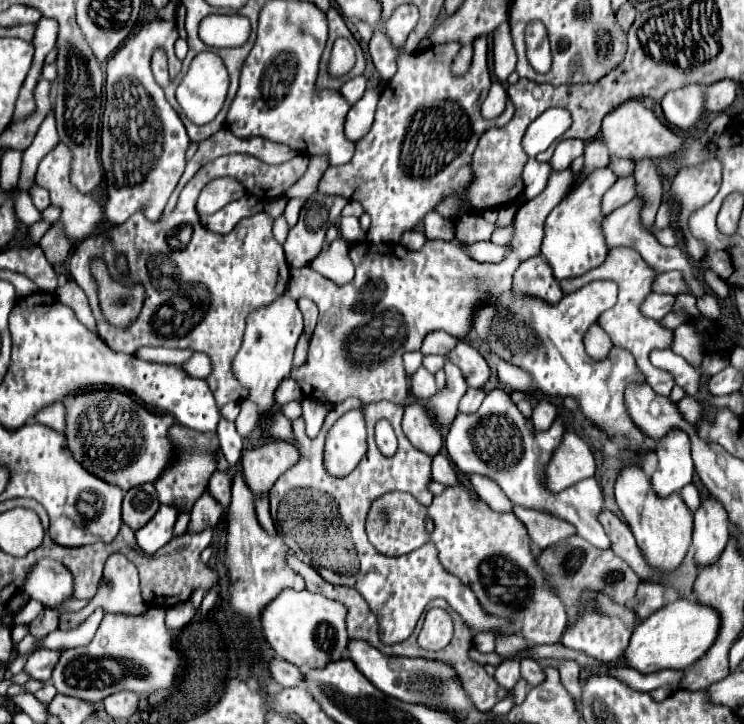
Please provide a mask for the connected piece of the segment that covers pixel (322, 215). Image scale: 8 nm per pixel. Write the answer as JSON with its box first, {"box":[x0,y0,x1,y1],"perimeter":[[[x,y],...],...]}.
{"box":[284,193,346,267],"perimeter":[[[316,193],[308,197],[300,211],[298,223],[290,227],[288,239],[284,243],[290,267],[302,267],[322,251],[326,231],[338,221],[346,203],[346,199]]]}

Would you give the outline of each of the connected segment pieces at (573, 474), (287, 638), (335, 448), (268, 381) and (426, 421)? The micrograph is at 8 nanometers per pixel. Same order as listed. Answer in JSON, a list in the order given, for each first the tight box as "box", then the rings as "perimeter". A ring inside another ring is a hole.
[{"box":[546,433,596,491],"perimeter":[[[566,433],[552,455],[552,463],[548,463],[546,485],[550,491],[564,491],[578,481],[592,477],[594,469],[596,463],[588,441],[576,433]]]},{"box":[260,589,348,667],"perimeter":[[[284,589],[260,613],[260,625],[276,657],[296,667],[324,667],[328,661],[348,657],[348,633],[344,625],[344,605],[310,591]]]},{"box":[326,409,367,475],"perimeter":[[[364,409],[338,419],[326,437],[326,467],[332,475],[348,475],[367,451],[367,430]]]},{"box":[232,295,304,413],"perimeter":[[[282,295],[280,299],[276,299],[276,303],[268,307],[256,309],[256,313],[248,317],[244,343],[232,365],[236,379],[240,379],[240,383],[250,389],[248,399],[252,399],[260,407],[260,413],[268,413],[274,407],[274,389],[284,377],[288,377],[292,369],[292,357],[302,329],[304,321],[300,309],[294,299],[288,299],[288,295]]]},{"box":[402,403,442,455],"perimeter":[[[412,403],[404,409],[404,419],[402,419],[402,429],[408,441],[424,451],[426,455],[436,455],[442,447],[442,435],[436,429],[428,409],[420,403]]]}]

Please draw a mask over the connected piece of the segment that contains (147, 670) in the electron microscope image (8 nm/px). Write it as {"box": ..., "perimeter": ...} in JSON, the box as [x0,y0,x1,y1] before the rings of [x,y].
{"box":[52,607,180,703],"perimeter":[[[152,607],[138,617],[104,615],[88,645],[62,651],[52,673],[52,683],[58,693],[98,703],[116,691],[134,691],[144,695],[172,687],[180,673],[180,655],[172,645],[164,617],[166,611],[160,611],[160,607]]]}

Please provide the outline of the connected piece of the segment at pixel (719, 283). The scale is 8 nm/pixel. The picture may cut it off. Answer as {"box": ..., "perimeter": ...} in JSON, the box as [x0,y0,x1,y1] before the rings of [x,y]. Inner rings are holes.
{"box":[704,271,728,299],"perimeter":[[[708,271],[706,277],[704,277],[704,281],[706,281],[706,285],[708,285],[720,299],[724,299],[724,297],[728,295],[728,285],[726,285],[718,275],[714,275],[714,271]]]}

